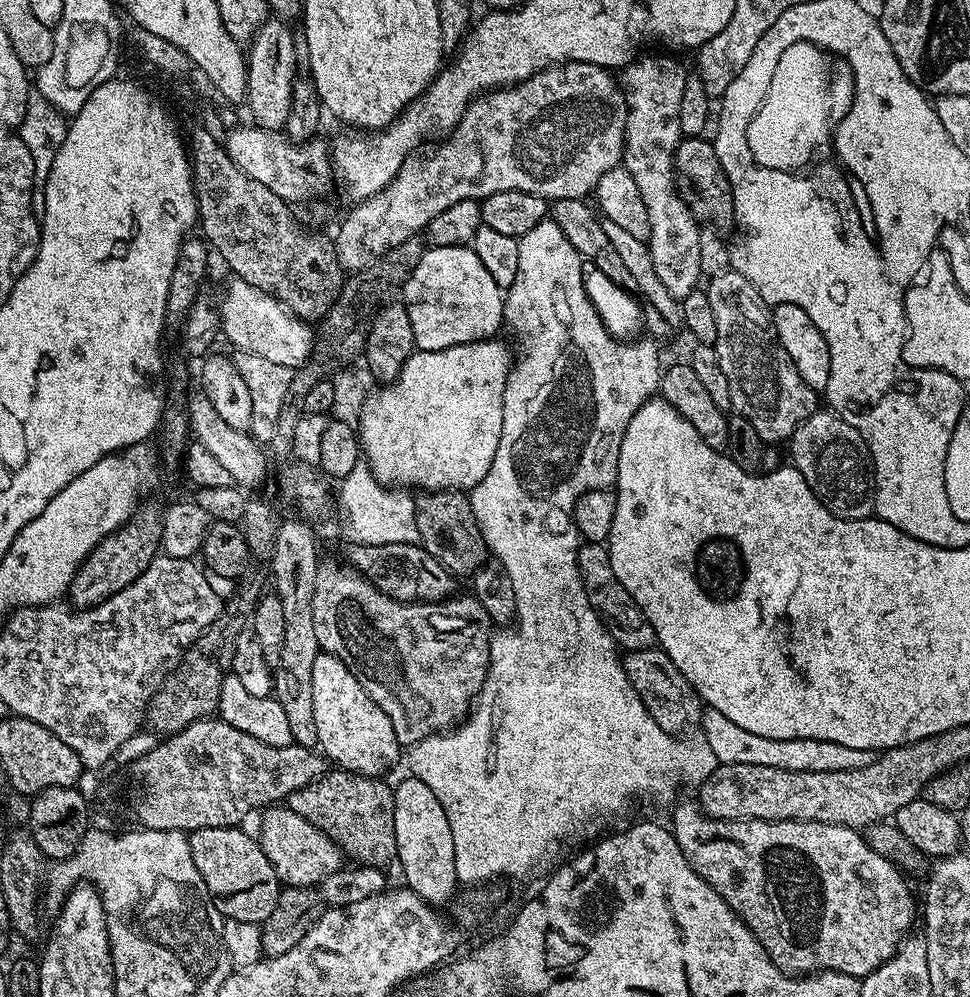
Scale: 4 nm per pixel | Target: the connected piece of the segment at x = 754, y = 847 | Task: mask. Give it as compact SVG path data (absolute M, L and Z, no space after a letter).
M692 802L680 804L673 810L670 831L676 837L688 865L731 906L734 914L740 917L740 921L758 938L768 957L786 976L801 977L818 972L841 972L857 978L866 977L893 956L900 941L909 935L908 927L911 926L912 919L915 916L917 919L918 904L917 901L916 904L912 901L912 892L908 889L907 882L900 877L901 869L882 854L875 852L857 829L809 820L715 820L704 814L699 803Z

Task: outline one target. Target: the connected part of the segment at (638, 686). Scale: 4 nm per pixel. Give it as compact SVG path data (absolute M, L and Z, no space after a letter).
M653 646L643 652L630 652L623 657L626 678L630 678L630 686L634 686L637 696L642 698L646 710L662 726L662 730L680 734L683 728L699 725L702 701L698 693L692 689L691 682L674 666L674 662L664 653L663 648Z

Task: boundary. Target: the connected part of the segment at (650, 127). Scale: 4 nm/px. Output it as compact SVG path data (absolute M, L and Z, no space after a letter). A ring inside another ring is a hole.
M641 55L623 69L622 88L626 93L626 115L622 167L630 170L634 182L638 182L638 190L642 190L642 202L646 202L646 210L650 214L646 243L650 258L653 259L655 273L662 280L662 286L673 295L673 298L683 301L684 296L690 295L695 290L696 283L700 280L700 263L704 260L703 254L700 253L701 225L696 215L688 209L686 202L680 197L680 189L676 187L676 151L682 139L678 110L682 110L682 90L686 90L690 72L672 57L675 55L660 55L664 56Z

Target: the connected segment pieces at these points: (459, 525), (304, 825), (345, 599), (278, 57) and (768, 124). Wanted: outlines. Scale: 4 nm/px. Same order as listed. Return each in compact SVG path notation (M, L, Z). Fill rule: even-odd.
M425 491L417 495L414 501L420 547L438 558L438 562L442 562L442 566L446 566L446 570L451 572L453 577L471 578L483 564L489 563L490 553L484 545L480 527L464 492Z
M269 806L263 809L258 839L270 866L274 866L281 885L290 888L319 886L338 869L345 867L346 857L340 848L318 826L306 822L302 814L294 814L287 806Z
M325 559L321 563L318 578L314 582L314 602L312 603L314 606L314 635L318 637L320 651L328 652L339 658L351 670L354 678L358 678L358 682L362 682L362 690L366 690L366 694L370 694L370 698L374 698L374 702L380 707L382 714L386 714L386 718L390 718L390 726L394 726L394 734L401 746L417 744L419 740L424 740L436 732L451 729L457 722L463 721L467 717L476 696L482 690L482 684L486 682L486 674L488 673L490 637L494 631L494 625L492 619L486 614L486 610L482 610L480 603L468 594L465 594L461 600L449 598L439 601L438 606L432 602L392 600L386 593L379 592L372 581L366 579L361 572L348 567L347 563L341 562L339 559L337 560L327 561Z
M269 18L260 23L260 28L252 35L246 48L246 105L252 111L255 127L280 130L285 127L290 112L292 85L298 79L296 67L296 47L298 40L292 37L287 23L281 19Z
M796 44L796 48L788 48L784 52L784 60L780 60L780 68L776 68L776 80L772 80L772 92L768 92L768 104L764 104L764 112L756 117L756 123L752 124L751 145L756 157L764 158L766 165L778 166L781 169L790 169L798 164L798 160L792 157L792 136L800 140L804 132L814 132L817 137L826 133L828 123L836 124L846 110L850 110L851 95L854 94L852 84L848 84L848 72L844 68L828 68L824 64L824 56L816 52L816 48L808 48L808 44ZM764 132L780 132L780 141L768 136L764 140Z

